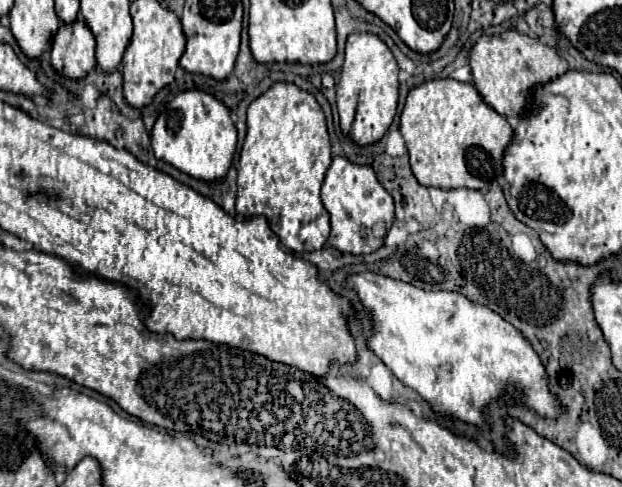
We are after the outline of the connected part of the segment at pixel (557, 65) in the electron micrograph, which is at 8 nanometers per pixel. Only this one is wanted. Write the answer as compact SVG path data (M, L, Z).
M502 32L502 34L482 34L468 54L468 62L474 76L474 86L482 100L492 106L502 116L520 116L528 104L528 90L532 86L550 82L552 78L564 74L568 64L558 58L556 50L542 44L536 38Z

